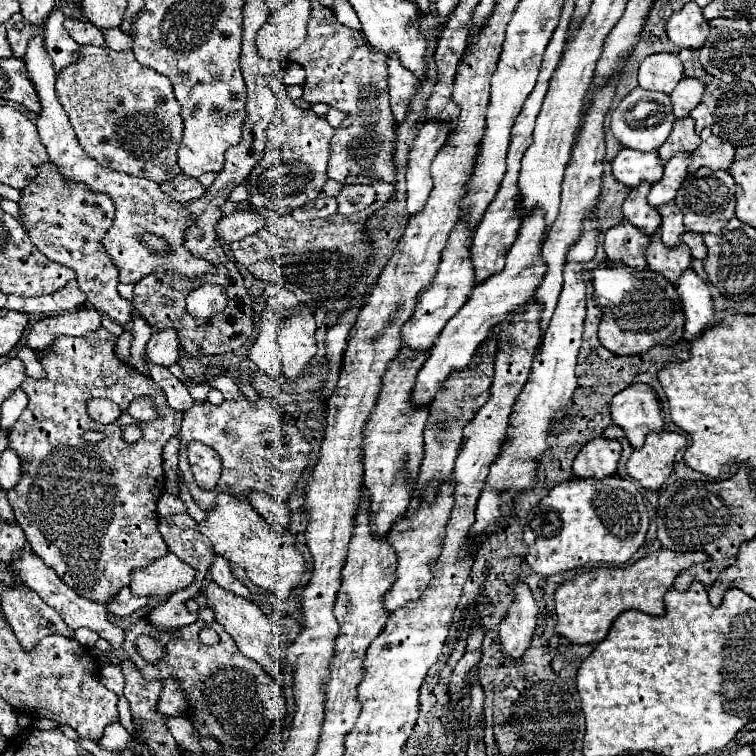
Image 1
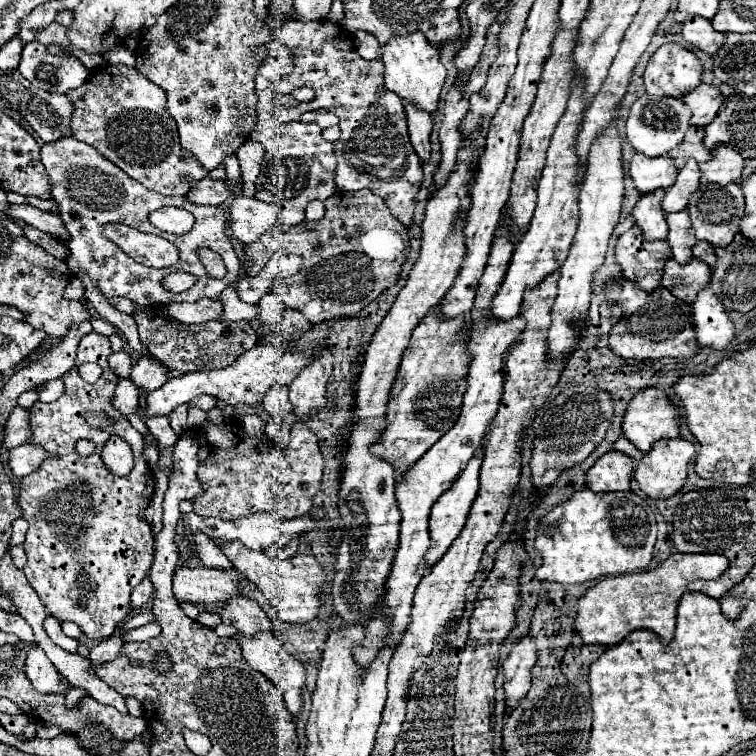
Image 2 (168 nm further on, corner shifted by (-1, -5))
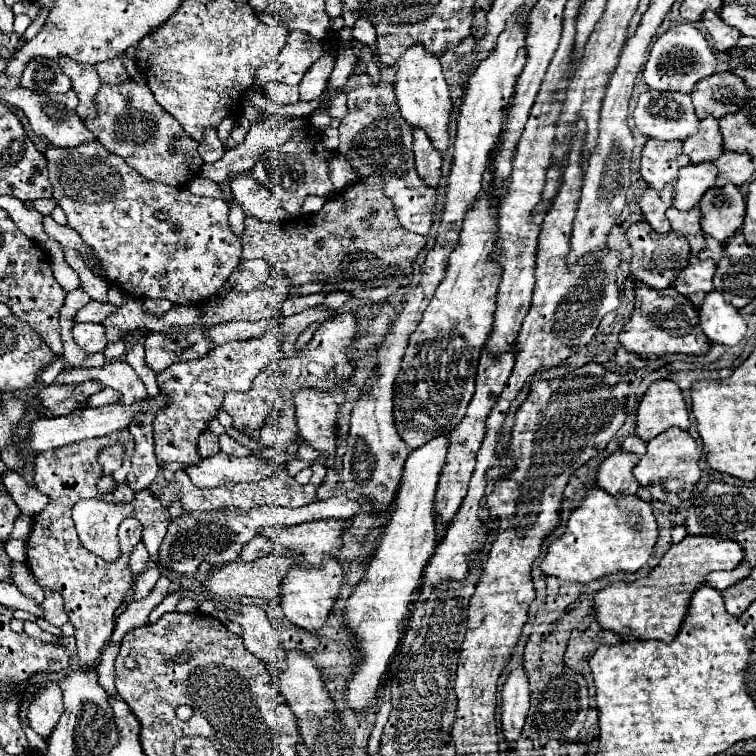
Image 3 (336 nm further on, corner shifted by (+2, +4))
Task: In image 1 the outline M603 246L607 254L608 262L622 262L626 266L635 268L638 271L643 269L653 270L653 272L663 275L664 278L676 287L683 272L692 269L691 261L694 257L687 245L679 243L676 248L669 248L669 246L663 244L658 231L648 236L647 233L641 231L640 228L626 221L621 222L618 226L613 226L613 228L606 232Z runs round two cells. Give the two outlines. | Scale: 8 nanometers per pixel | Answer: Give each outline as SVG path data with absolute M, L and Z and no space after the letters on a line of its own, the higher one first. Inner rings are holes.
M624 221L606 232L603 246L608 262L622 262L640 271L648 269L646 250L650 242L647 233Z
M655 231L646 250L648 269L661 274L677 287L683 272L692 269L694 257L691 250L684 243L679 243L676 248L669 248L663 244L660 233Z

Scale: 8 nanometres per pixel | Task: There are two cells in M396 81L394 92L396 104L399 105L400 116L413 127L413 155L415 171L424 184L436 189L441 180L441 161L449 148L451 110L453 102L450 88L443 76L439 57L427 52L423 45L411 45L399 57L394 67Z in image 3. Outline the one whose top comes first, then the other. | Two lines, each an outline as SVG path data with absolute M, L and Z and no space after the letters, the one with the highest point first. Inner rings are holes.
M411 45L410 48L399 57L397 65L394 67L396 81L394 82L394 92L396 95L396 104L399 105L400 116L407 123L415 128L421 128L435 150L439 152L441 157L445 156L447 148L449 148L451 110L453 110L453 102L451 98L450 88L443 76L439 57L434 56L431 52L427 52L423 45Z
M421 128L413 129L415 171L424 184L436 189L441 180L442 157Z

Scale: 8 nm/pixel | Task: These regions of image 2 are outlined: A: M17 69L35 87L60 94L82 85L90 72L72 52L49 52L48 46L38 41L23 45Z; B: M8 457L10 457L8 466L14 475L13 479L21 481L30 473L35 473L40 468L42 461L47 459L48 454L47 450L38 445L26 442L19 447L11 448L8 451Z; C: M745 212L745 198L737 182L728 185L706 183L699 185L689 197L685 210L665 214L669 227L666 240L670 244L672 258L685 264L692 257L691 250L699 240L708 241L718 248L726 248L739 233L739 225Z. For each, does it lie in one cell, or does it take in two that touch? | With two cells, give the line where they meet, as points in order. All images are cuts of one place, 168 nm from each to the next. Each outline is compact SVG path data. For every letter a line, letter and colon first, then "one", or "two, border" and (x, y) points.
A: one
B: one
C: two, border (684, 210), (688, 214), (693, 234), (698, 240)

